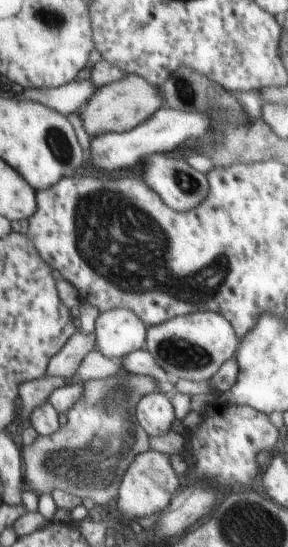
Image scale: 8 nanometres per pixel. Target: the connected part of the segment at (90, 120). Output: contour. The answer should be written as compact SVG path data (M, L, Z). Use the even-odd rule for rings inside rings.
M126 74L120 80L96 89L86 102L84 110L80 112L85 132L92 138L104 133L124 132L136 128L162 108L159 89L145 78L134 74Z

